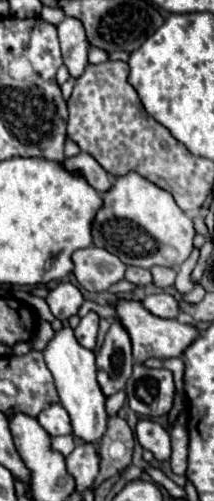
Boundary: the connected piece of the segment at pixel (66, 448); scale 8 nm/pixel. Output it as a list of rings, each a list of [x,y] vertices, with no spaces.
[[[57,435],[57,437],[51,437],[51,447],[63,457],[67,457],[75,449],[75,439],[73,435]]]

